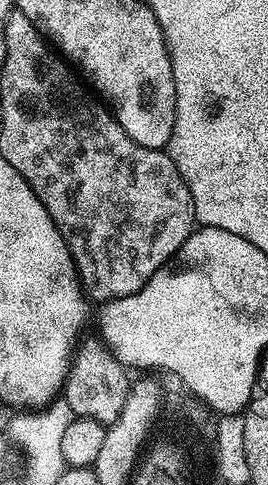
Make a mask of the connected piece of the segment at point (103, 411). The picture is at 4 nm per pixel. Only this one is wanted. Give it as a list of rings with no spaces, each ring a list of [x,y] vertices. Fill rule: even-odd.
[[[98,341],[83,342],[72,356],[72,366],[66,373],[64,401],[72,409],[75,418],[92,419],[103,425],[116,421],[124,409],[124,401],[132,386],[127,368]]]

